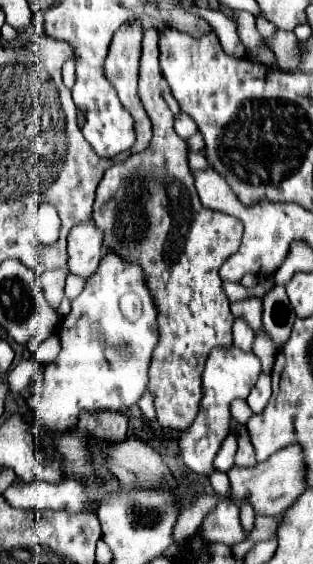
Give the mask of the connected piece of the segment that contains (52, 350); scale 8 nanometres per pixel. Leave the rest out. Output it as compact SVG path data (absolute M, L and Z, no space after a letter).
M54 335L54 337L46 339L46 341L32 339L28 343L28 349L34 353L34 357L36 357L38 363L44 363L46 365L52 359L56 359L56 355L60 353L60 339L58 339L58 335Z

